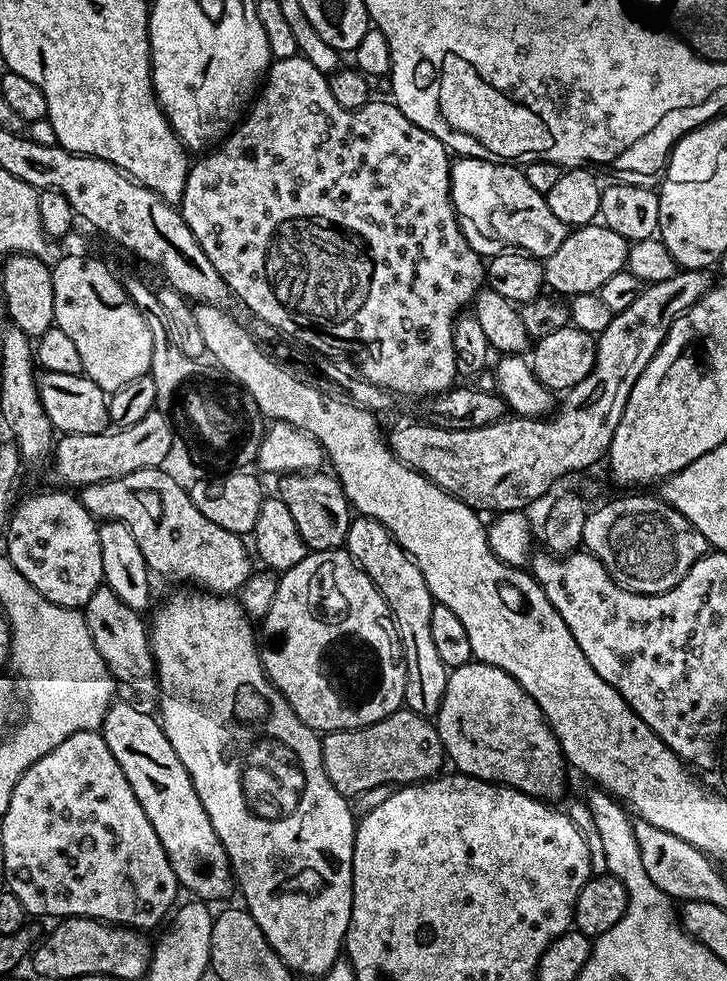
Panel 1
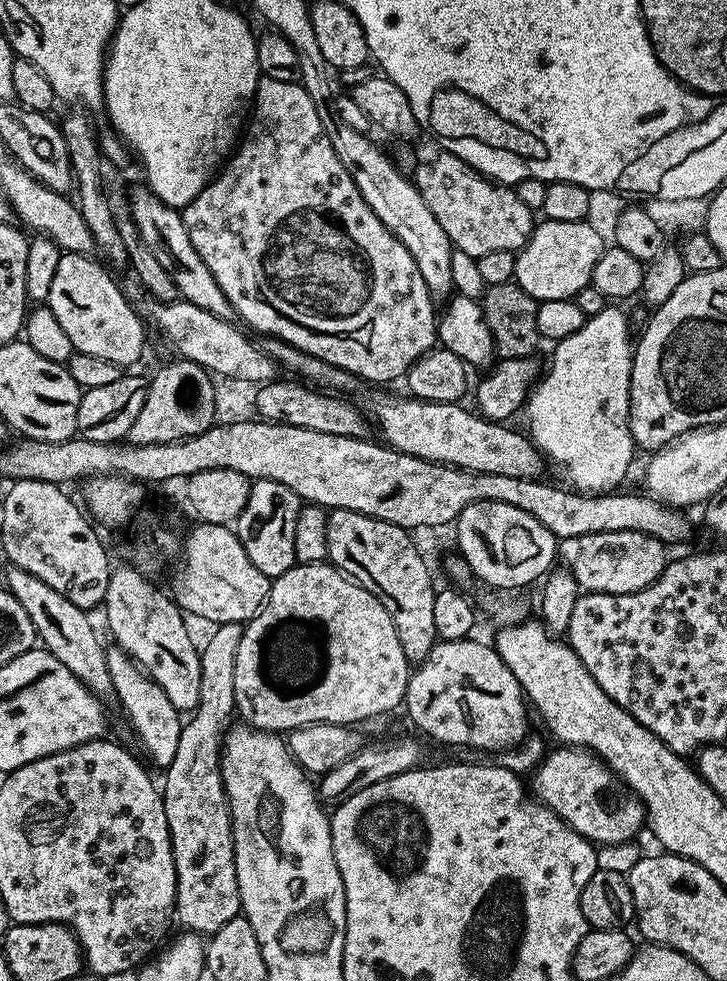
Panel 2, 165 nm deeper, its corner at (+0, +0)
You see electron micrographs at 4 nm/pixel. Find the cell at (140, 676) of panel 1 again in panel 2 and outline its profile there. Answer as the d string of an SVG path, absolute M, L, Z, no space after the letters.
M115 646L109 647L107 654L110 682L115 699L120 699L120 704L124 707L124 712L128 715L128 720L132 723L132 728L136 731L145 754L160 767L160 770L166 770L170 762L174 762L174 753L178 750L182 714L174 706L174 702L166 698L166 690L162 690L158 682L150 679L147 672L132 657Z

